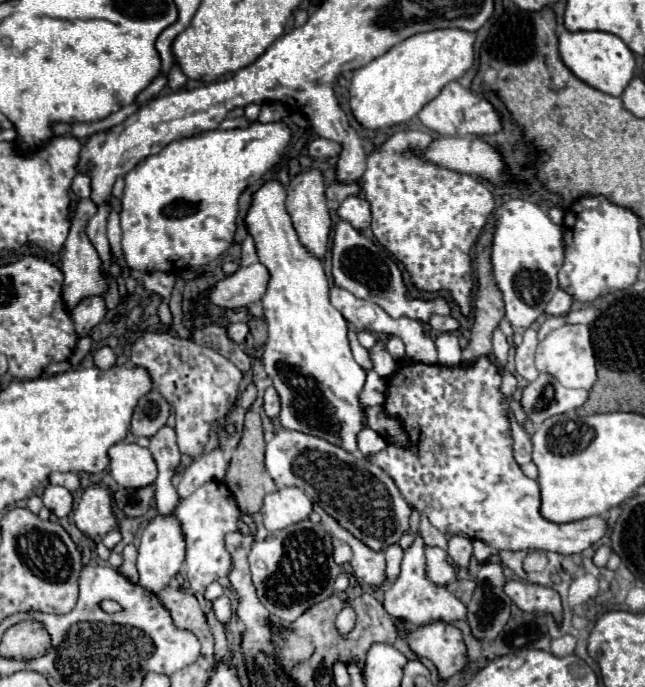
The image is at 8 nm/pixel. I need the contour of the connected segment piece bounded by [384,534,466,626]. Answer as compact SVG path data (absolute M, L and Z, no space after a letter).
M416 534L412 546L406 548L406 552L404 552L400 576L396 578L394 586L384 594L386 612L390 616L394 616L396 620L404 620L404 622L414 624L414 626L426 626L426 624L432 624L432 622L462 620L466 616L466 606L456 596L452 596L446 590L446 586L438 586L432 580L428 580L424 568L426 568L424 540L422 540L420 534Z

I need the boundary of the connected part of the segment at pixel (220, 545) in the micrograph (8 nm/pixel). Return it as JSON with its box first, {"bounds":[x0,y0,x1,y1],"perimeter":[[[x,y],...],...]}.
{"bounds":[176,480,244,592],"perimeter":[[[212,480],[202,484],[192,496],[184,498],[178,508],[176,516],[184,528],[186,536],[186,562],[184,570],[190,582],[190,588],[196,592],[204,592],[206,586],[230,572],[232,560],[224,546],[224,536],[232,530],[244,530],[240,524],[240,508],[236,506],[236,500],[228,486],[224,482]]]}

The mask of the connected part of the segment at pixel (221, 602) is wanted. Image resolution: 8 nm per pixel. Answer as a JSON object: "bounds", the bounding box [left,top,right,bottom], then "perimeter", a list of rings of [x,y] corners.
{"bounds":[214,596,232,624],"perimeter":[[[220,596],[214,600],[214,612],[216,612],[216,618],[226,624],[230,620],[230,614],[232,614],[232,608],[230,608],[230,600],[228,596]]]}

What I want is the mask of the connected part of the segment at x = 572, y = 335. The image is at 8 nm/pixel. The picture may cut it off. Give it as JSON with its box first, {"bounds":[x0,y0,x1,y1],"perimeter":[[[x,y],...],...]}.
{"bounds":[536,326,596,390],"perimeter":[[[562,326],[552,330],[536,348],[536,368],[568,388],[590,390],[596,382],[596,360],[588,326]]]}

